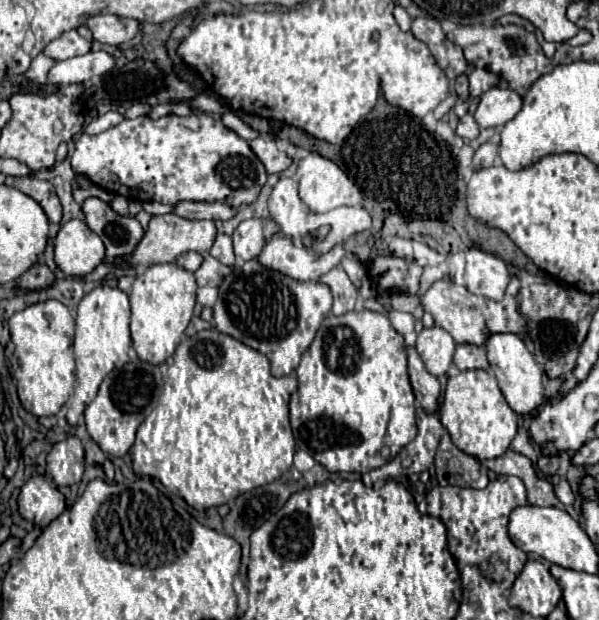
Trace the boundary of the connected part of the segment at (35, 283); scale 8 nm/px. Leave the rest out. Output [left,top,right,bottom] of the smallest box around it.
[18,264,54,290]

